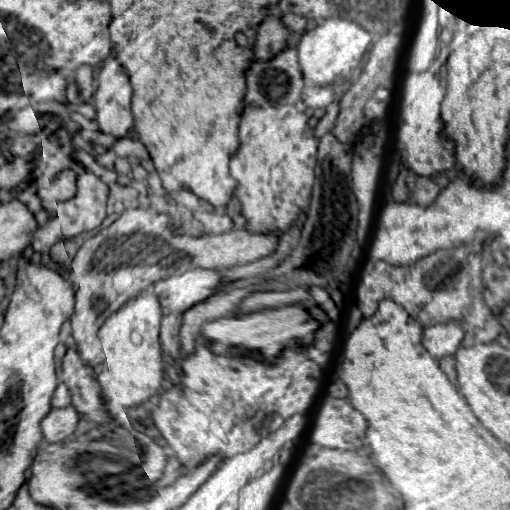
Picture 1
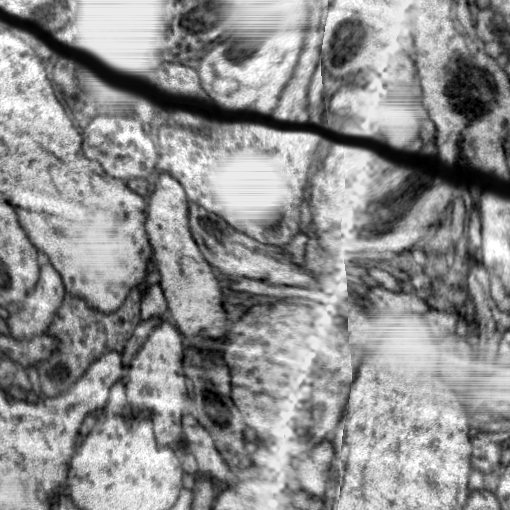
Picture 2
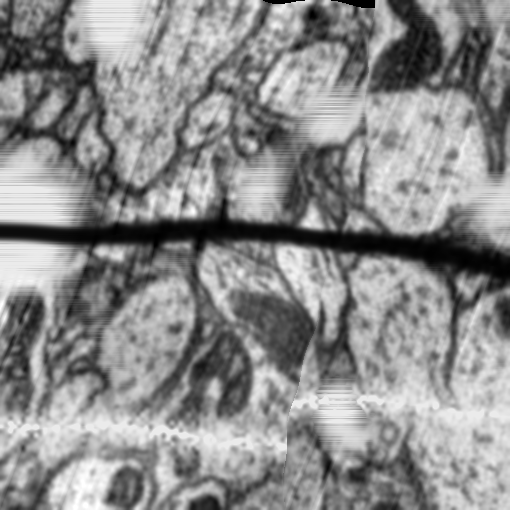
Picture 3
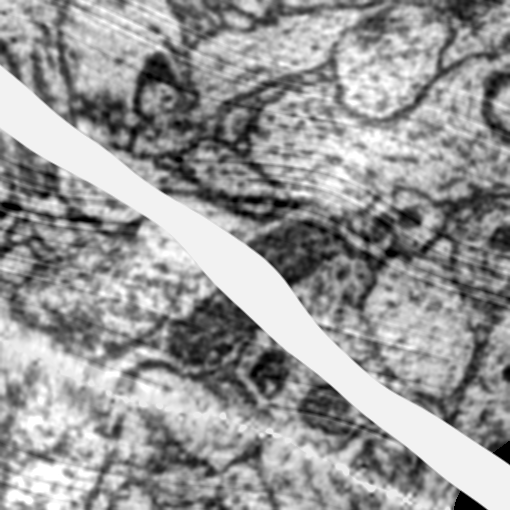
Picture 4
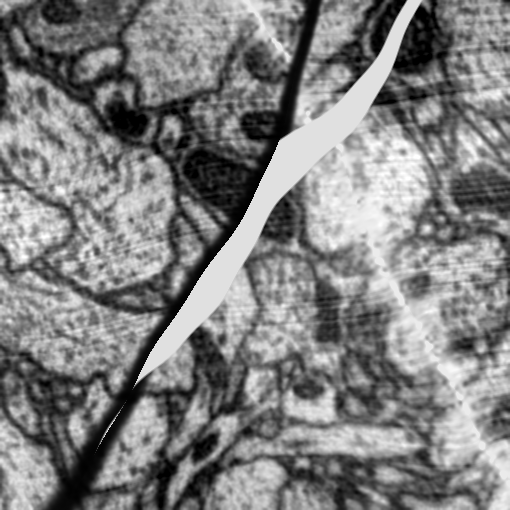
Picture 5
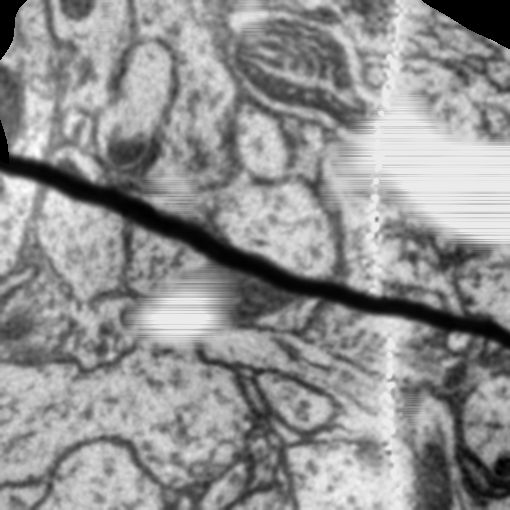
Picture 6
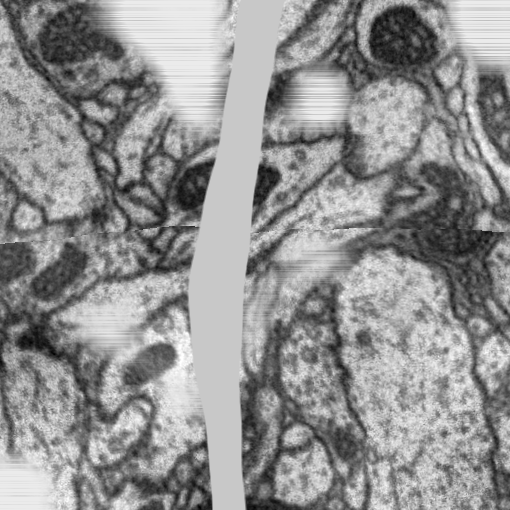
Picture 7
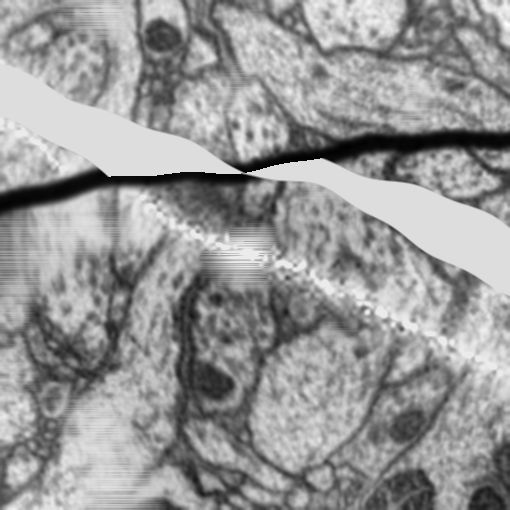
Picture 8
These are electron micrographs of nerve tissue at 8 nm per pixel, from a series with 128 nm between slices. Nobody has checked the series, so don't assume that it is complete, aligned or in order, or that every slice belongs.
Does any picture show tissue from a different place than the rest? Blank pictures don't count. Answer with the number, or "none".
none

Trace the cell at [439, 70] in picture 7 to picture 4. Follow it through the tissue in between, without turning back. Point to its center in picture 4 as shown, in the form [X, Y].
[249, 502]

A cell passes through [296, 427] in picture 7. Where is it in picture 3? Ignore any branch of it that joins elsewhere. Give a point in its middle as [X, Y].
[247, 143]

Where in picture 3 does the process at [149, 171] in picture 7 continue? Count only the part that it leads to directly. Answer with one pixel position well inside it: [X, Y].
[263, 300]

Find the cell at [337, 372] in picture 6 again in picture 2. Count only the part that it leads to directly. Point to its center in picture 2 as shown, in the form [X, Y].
[187, 278]

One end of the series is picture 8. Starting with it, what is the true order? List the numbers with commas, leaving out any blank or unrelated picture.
8, 5, 4, 6, 3, 2, 1, 7

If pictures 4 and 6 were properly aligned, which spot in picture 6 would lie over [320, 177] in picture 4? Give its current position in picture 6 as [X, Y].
[187, 367]

